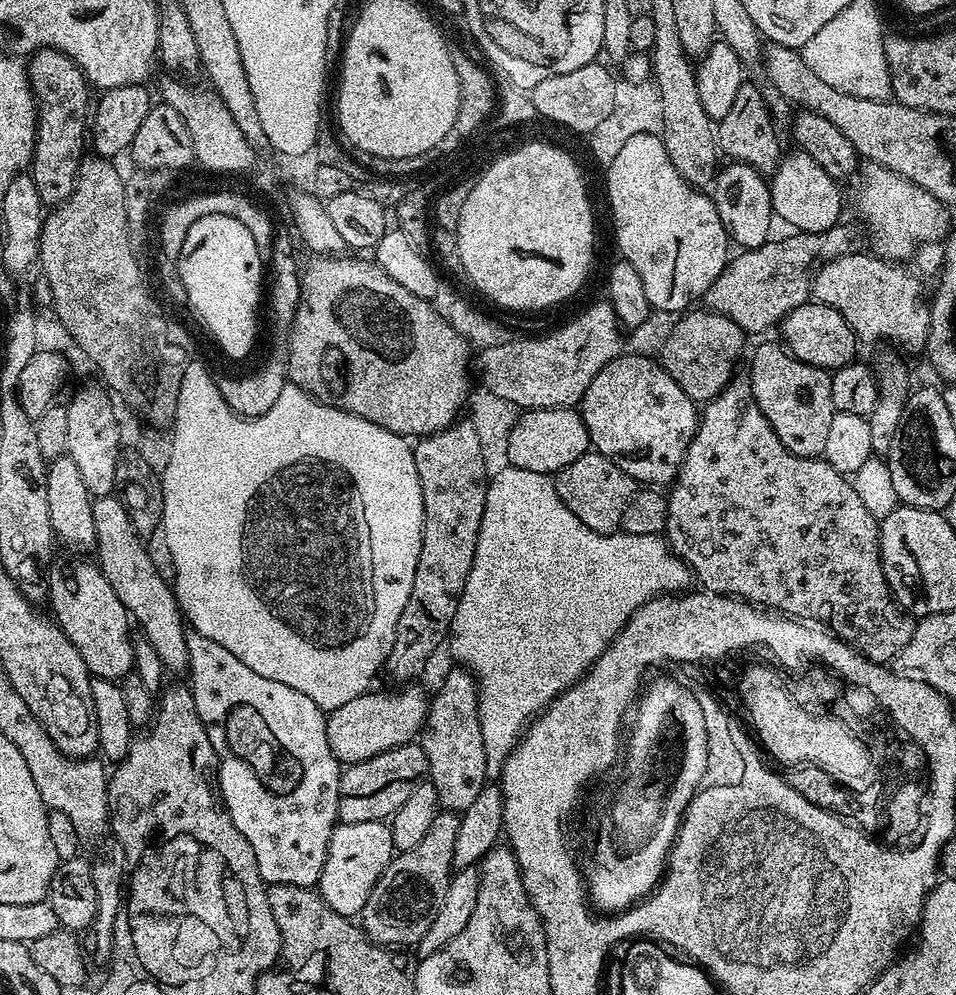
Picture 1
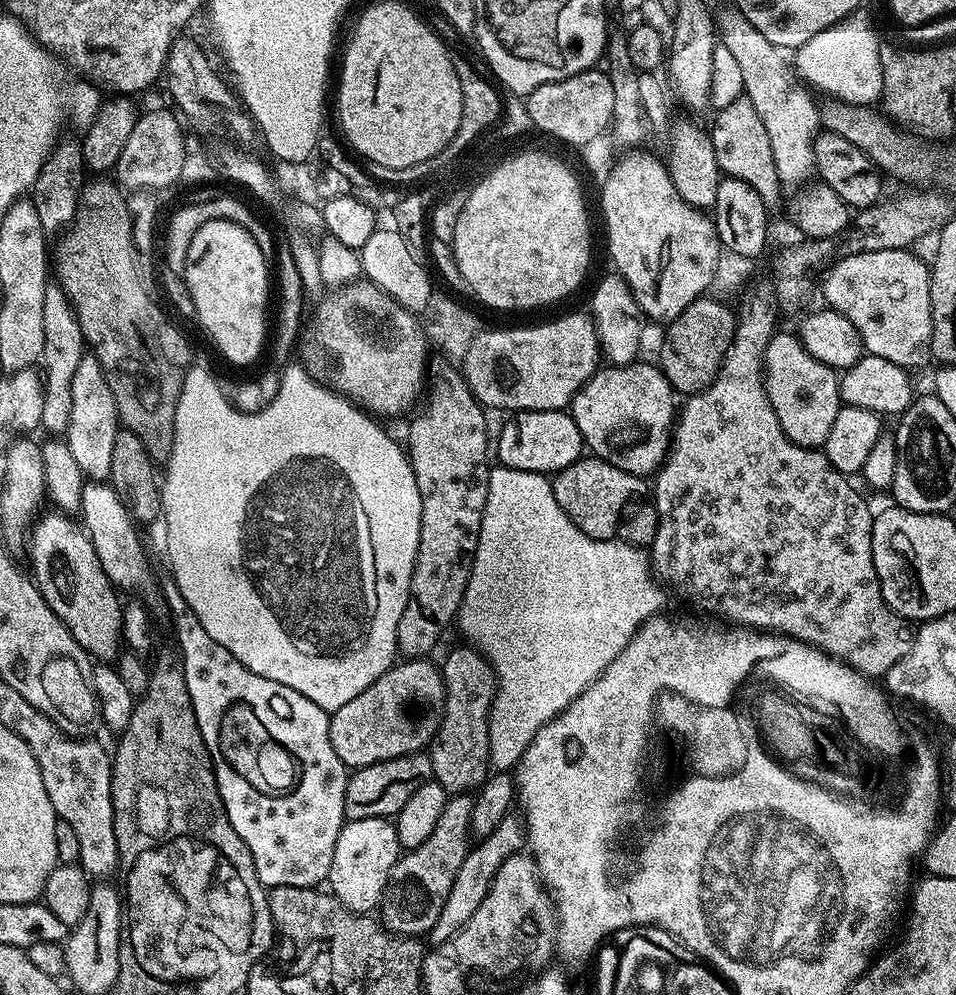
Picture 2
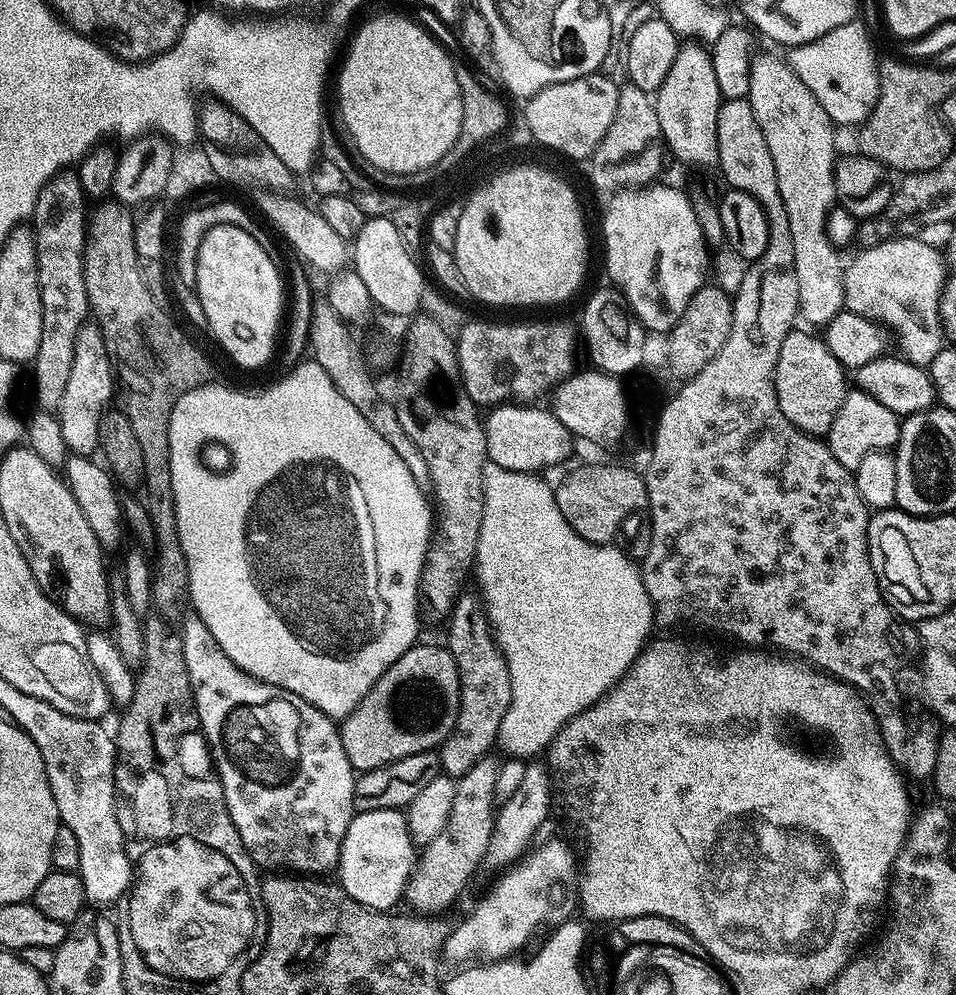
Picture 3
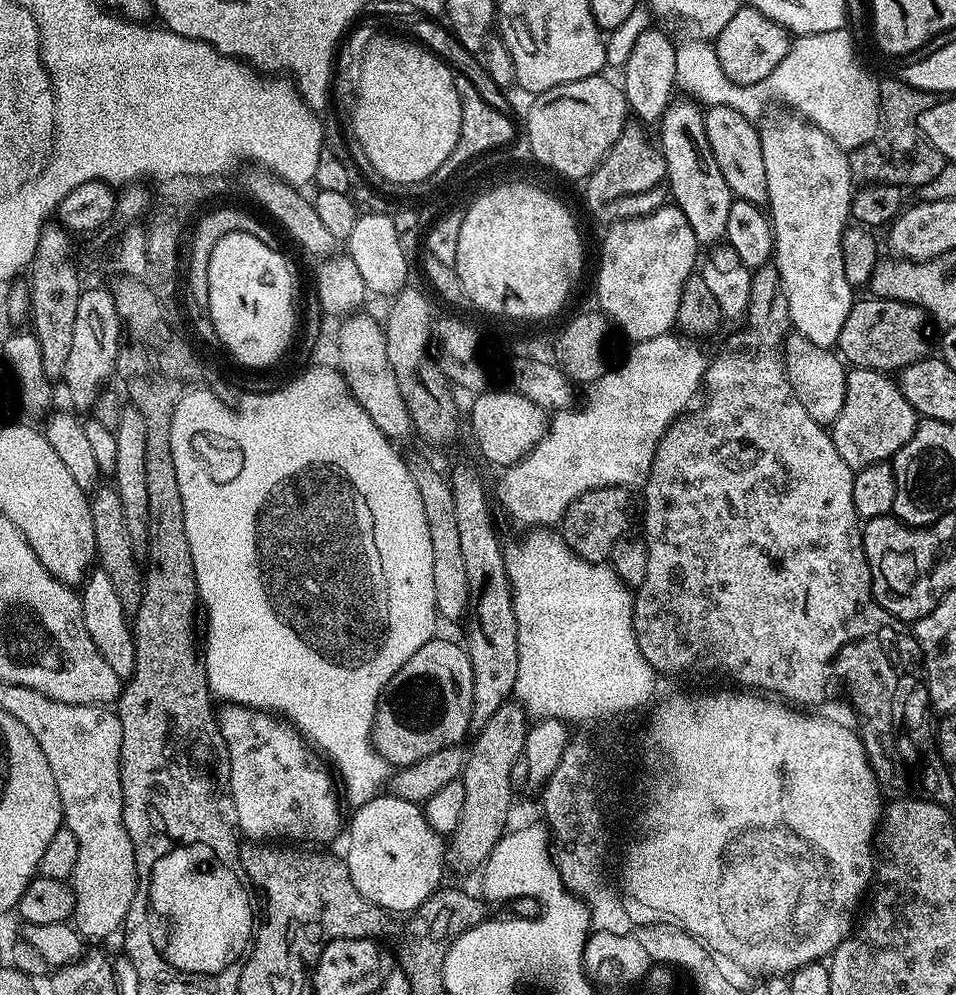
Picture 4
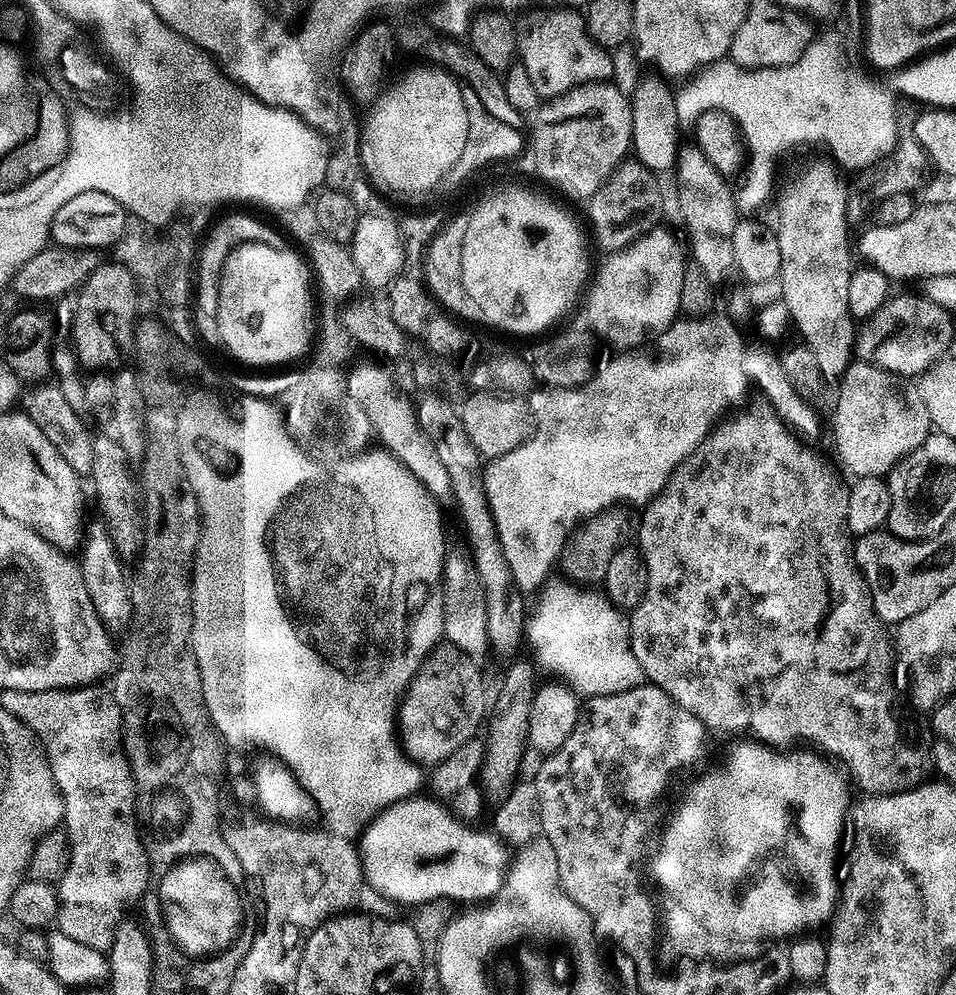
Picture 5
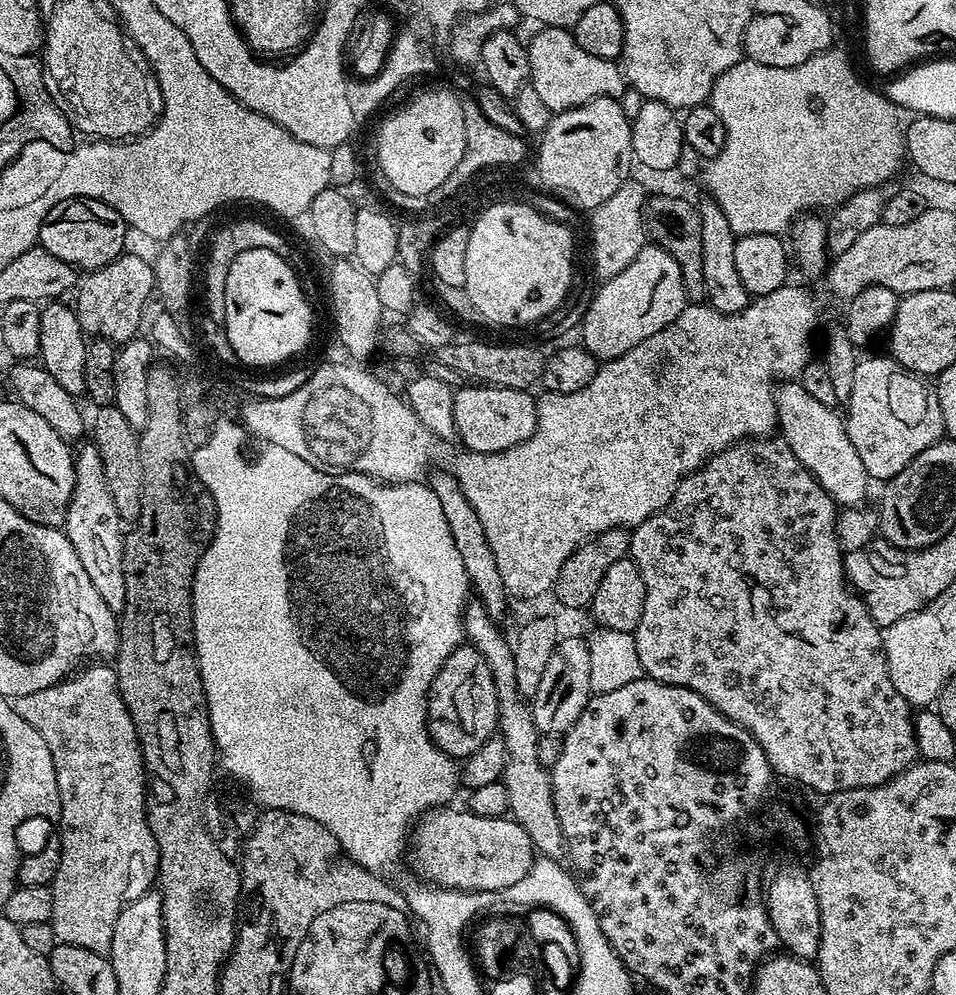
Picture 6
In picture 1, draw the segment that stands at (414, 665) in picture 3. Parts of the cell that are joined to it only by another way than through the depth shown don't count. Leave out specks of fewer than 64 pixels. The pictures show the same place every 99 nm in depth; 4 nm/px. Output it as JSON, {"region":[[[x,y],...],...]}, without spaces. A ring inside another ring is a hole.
{"region":[[[408,682],[405,688],[397,692],[363,692],[358,698],[350,698],[346,706],[331,709],[326,716],[326,742],[330,742],[330,750],[335,754],[341,765],[357,764],[366,758],[374,758],[374,754],[382,754],[386,750],[394,750],[394,746],[413,743],[421,735],[424,719],[428,716],[430,703],[429,693],[419,688],[419,683]]]}

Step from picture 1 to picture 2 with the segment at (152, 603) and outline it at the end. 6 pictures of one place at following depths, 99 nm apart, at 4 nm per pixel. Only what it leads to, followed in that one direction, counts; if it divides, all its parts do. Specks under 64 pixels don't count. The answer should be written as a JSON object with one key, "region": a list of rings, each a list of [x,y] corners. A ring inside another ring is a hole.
{"region":[[[85,483],[80,495],[78,516],[90,542],[94,542],[94,554],[98,554],[98,562],[102,562],[102,570],[106,570],[113,586],[123,590],[128,580],[143,578],[144,571],[148,568],[148,560],[144,557],[144,544],[136,533],[137,521],[132,519],[132,514],[125,506],[124,499],[113,490],[111,483]]]}

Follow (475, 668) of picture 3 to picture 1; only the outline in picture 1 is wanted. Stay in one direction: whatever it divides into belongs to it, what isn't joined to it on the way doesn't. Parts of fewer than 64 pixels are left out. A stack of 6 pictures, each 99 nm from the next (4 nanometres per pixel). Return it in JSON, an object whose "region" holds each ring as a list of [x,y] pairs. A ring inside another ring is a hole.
{"region":[[[456,666],[444,676],[436,696],[431,697],[428,716],[424,719],[419,744],[424,747],[428,763],[427,779],[438,794],[441,809],[465,812],[484,789],[486,777],[486,748],[482,746],[482,726],[478,722],[479,691],[471,672]]]}

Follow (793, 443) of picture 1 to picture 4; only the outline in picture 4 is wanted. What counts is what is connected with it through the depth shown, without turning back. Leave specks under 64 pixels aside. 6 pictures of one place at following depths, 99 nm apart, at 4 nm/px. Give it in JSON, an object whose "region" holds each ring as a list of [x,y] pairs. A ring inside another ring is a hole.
{"region":[[[789,334],[784,338],[784,369],[788,375],[790,386],[806,409],[806,414],[814,418],[814,422],[830,426],[838,418],[842,410],[842,402],[846,398],[846,364],[832,348],[814,346],[810,338],[799,334]]]}

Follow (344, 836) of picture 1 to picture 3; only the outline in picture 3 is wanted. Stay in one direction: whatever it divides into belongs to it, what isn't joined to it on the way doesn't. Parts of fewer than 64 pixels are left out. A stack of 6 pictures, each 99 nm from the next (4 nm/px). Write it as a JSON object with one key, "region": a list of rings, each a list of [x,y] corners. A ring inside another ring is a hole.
{"region":[[[401,809],[356,812],[342,842],[338,883],[350,898],[354,898],[362,906],[392,910],[399,900],[405,899],[408,880],[412,877],[417,859],[418,848],[412,842],[412,835]]]}

